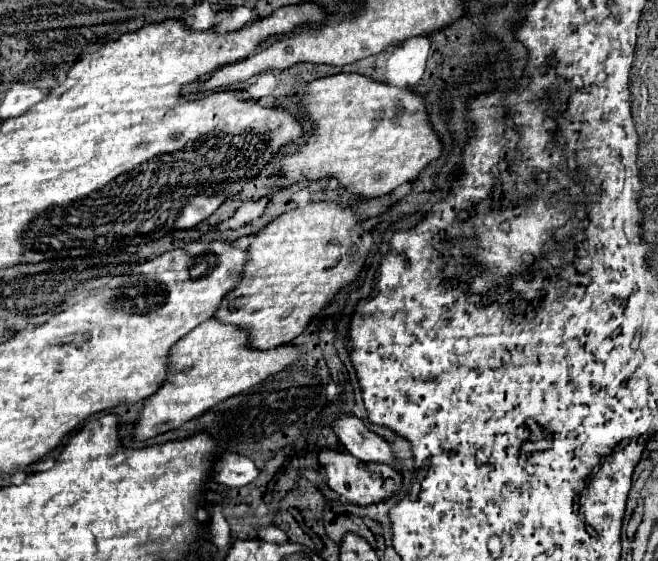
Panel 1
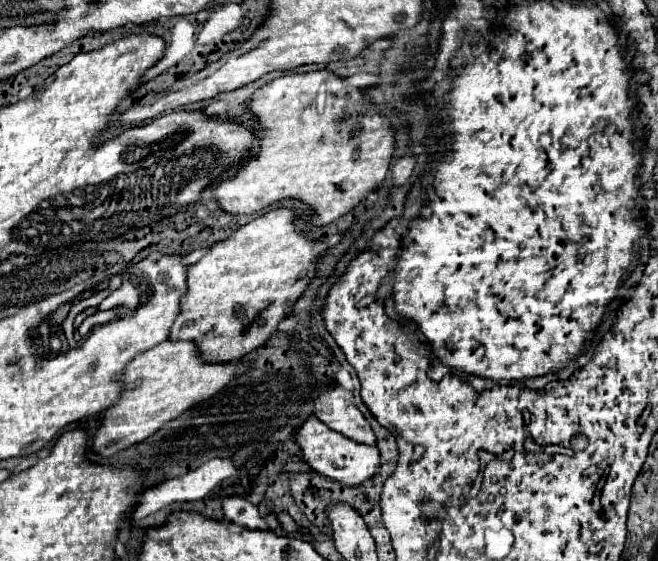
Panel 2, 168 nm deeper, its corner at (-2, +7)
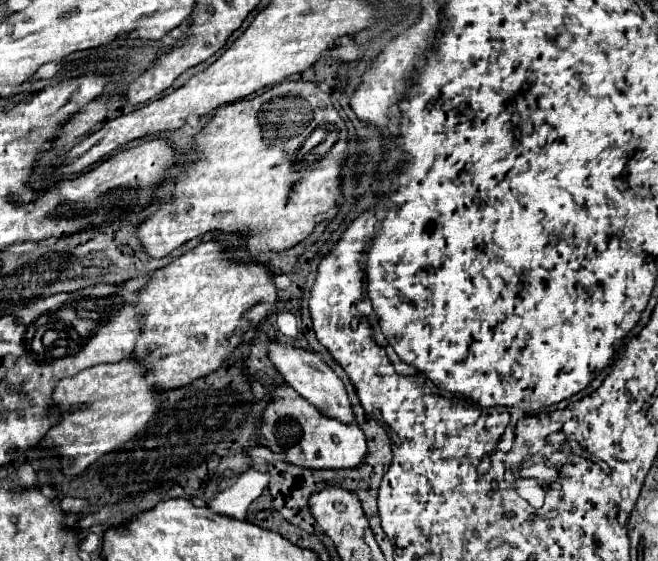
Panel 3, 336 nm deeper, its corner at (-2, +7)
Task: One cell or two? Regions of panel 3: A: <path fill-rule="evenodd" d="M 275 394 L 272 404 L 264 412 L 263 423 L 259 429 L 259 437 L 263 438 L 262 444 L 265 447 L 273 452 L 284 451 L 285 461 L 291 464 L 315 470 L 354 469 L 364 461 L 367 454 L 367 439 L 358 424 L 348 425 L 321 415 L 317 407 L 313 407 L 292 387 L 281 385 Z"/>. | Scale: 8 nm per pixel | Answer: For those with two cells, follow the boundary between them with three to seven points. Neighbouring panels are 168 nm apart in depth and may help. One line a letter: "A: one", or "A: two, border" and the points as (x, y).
A: one

